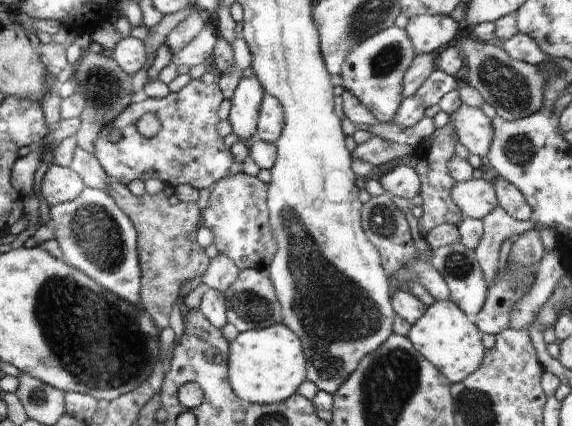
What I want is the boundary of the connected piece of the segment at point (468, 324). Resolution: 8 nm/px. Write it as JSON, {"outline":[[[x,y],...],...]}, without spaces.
{"outline":[[[436,300],[428,306],[424,315],[411,326],[407,335],[412,346],[436,366],[440,373],[447,377],[452,385],[466,380],[476,369],[480,368],[484,360],[482,337],[476,325],[451,300]]]}

